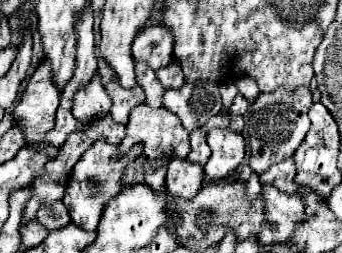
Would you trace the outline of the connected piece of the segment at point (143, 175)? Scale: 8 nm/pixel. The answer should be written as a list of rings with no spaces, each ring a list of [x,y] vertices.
[[[141,103],[137,107],[133,107],[131,111],[131,125],[127,125],[127,135],[125,139],[119,143],[119,155],[125,155],[129,151],[129,147],[133,147],[135,143],[143,143],[143,155],[139,155],[127,169],[123,175],[123,185],[131,185],[131,183],[147,183],[153,189],[161,189],[165,185],[165,173],[167,173],[167,165],[171,163],[171,159],[175,157],[187,157],[191,151],[189,145],[189,131],[185,127],[181,127],[181,121],[177,119],[177,115],[173,115],[169,109],[165,107],[149,107],[147,103]]]

